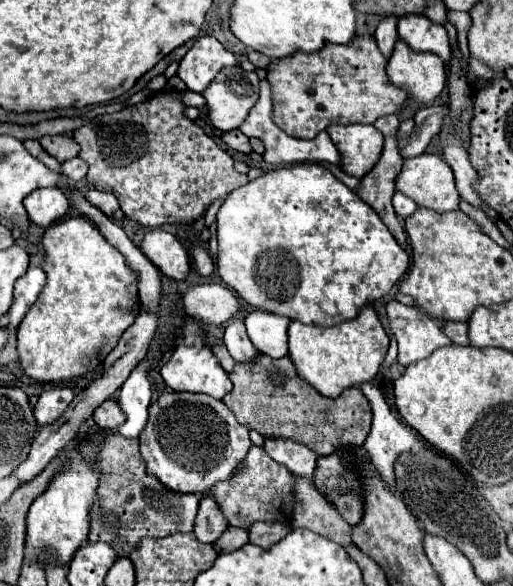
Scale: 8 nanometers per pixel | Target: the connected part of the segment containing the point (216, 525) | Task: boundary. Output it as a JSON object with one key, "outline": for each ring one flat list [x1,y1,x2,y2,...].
{"outline":[[205,495,199,503,199,513,195,519,195,529,193,529,195,537,201,543,215,543,227,527,229,527,227,519,221,515,221,509,219,509,215,497]]}

